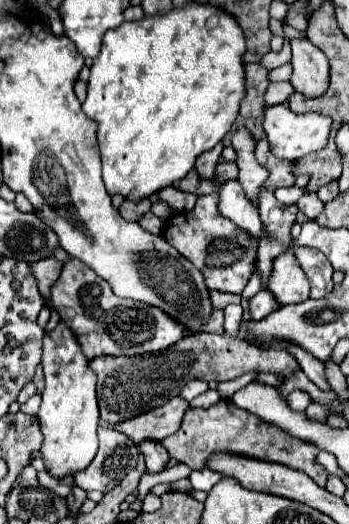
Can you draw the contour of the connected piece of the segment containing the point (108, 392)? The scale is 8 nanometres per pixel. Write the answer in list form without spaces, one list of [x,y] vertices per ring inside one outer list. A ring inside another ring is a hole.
[[[198,333],[192,337],[184,337],[176,345],[150,353],[150,355],[136,355],[136,357],[96,357],[88,363],[88,367],[98,377],[98,405],[100,405],[100,419],[106,425],[116,425],[120,421],[132,419],[150,411],[154,407],[164,405],[168,399],[176,397],[178,391],[192,379],[200,381],[228,381],[242,375],[242,367],[254,367],[260,373],[278,373],[290,375],[298,367],[296,359],[288,355],[288,351],[280,347],[262,349],[256,345],[248,345],[242,339],[230,335],[214,335],[214,333]]]

